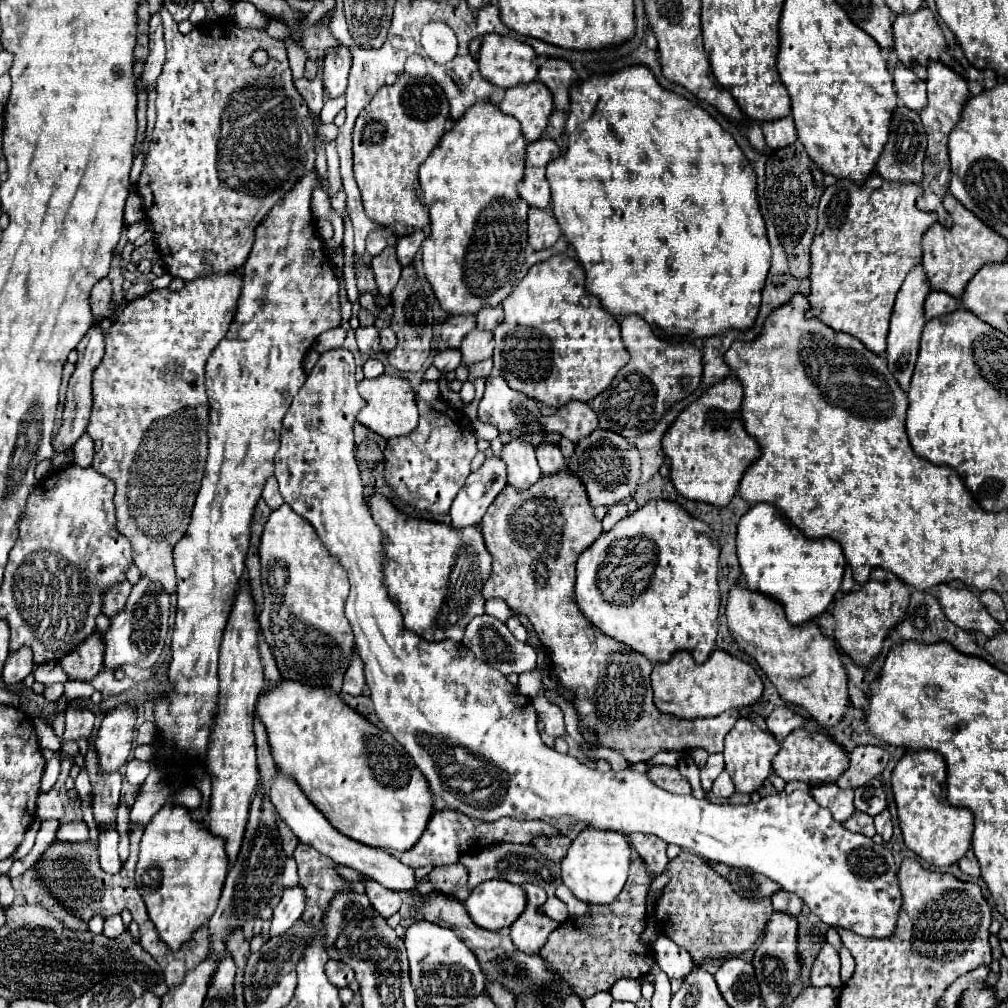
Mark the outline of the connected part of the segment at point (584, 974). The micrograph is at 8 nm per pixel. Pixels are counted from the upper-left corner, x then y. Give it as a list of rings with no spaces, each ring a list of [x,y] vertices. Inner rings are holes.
[[[642,862],[630,864],[630,876],[620,896],[612,904],[590,906],[586,918],[568,918],[554,930],[540,950],[568,984],[586,998],[596,992],[610,990],[620,978],[642,978],[652,964],[652,950],[638,942],[640,932],[646,928],[646,894],[652,878],[646,874]]]

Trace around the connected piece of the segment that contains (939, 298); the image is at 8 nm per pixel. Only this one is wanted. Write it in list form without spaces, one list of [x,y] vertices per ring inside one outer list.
[[[932,290],[924,302],[924,316],[926,316],[926,320],[932,320],[938,316],[950,314],[956,308],[958,308],[958,300],[954,300],[952,296],[946,296],[946,292]]]

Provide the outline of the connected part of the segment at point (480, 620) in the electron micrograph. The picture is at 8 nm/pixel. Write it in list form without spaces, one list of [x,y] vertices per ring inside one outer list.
[[[482,614],[482,616],[476,616],[464,630],[464,638],[462,638],[462,644],[468,646],[474,656],[478,656],[478,660],[490,664],[492,668],[500,670],[504,676],[516,672],[516,674],[522,674],[522,672],[528,672],[528,670],[534,670],[536,668],[536,650],[528,644],[528,642],[518,642],[512,632],[506,628],[504,622],[500,622],[498,618],[492,618],[488,614]]]

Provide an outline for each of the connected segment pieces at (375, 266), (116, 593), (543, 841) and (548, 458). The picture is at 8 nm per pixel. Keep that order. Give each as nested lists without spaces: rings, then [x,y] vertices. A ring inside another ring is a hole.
[[[388,246],[382,254],[378,254],[370,262],[370,268],[372,268],[374,278],[376,278],[378,294],[384,296],[384,298],[388,298],[392,294],[394,286],[398,284],[400,272],[402,272],[402,266],[398,264],[398,258],[396,258],[396,248]]]
[[[124,582],[124,584],[112,588],[110,592],[106,592],[106,600],[104,600],[104,610],[102,610],[102,612],[104,612],[108,618],[110,618],[110,616],[116,616],[118,612],[122,612],[122,608],[126,608],[130,590],[132,590],[132,584],[130,584],[130,582]]]
[[[562,834],[560,838],[538,838],[534,840],[534,848],[538,848],[538,852],[546,858],[552,860],[556,864],[560,864],[560,860],[566,856],[568,848],[570,848],[570,838],[566,834]]]
[[[542,442],[536,450],[536,456],[538,456],[542,476],[552,476],[554,472],[560,472],[566,464],[566,458],[558,450],[558,446],[550,444],[550,442]]]

